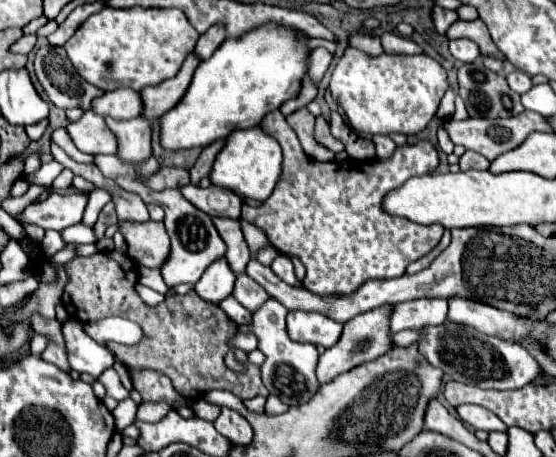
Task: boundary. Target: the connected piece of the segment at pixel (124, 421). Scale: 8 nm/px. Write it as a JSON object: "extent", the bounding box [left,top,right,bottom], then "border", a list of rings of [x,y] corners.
{"extent":[113,398,137,432],"border":[[[125,398],[119,402],[119,406],[113,410],[113,418],[117,424],[117,430],[121,432],[123,428],[127,428],[129,424],[135,422],[135,414],[137,414],[137,404],[131,398]]]}

